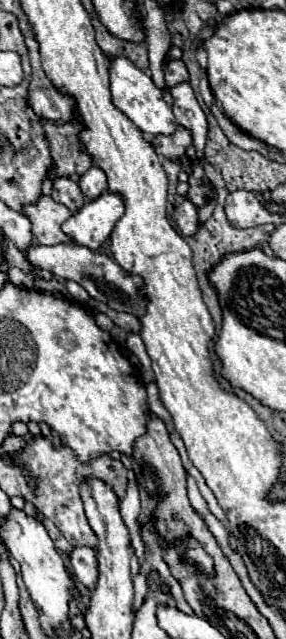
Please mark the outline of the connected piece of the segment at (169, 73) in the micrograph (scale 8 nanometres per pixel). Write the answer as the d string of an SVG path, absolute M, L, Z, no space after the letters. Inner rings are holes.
M171 59L171 61L167 61L167 65L165 65L163 71L165 71L165 83L167 83L167 87L173 87L173 85L189 79L189 73L187 73L187 67L185 67L183 59Z

